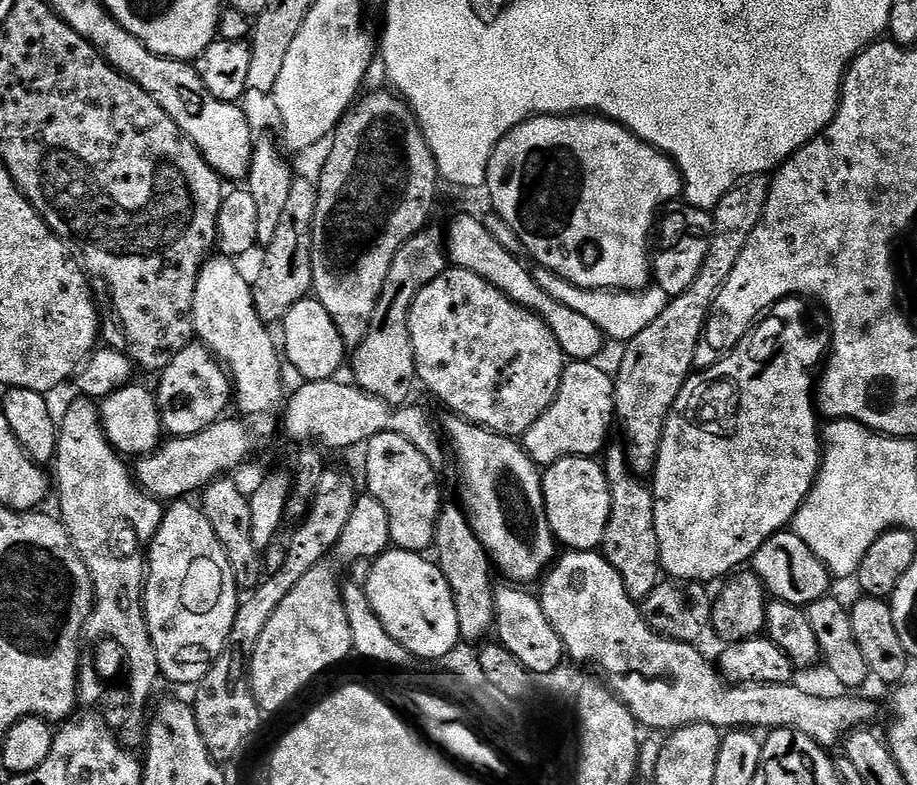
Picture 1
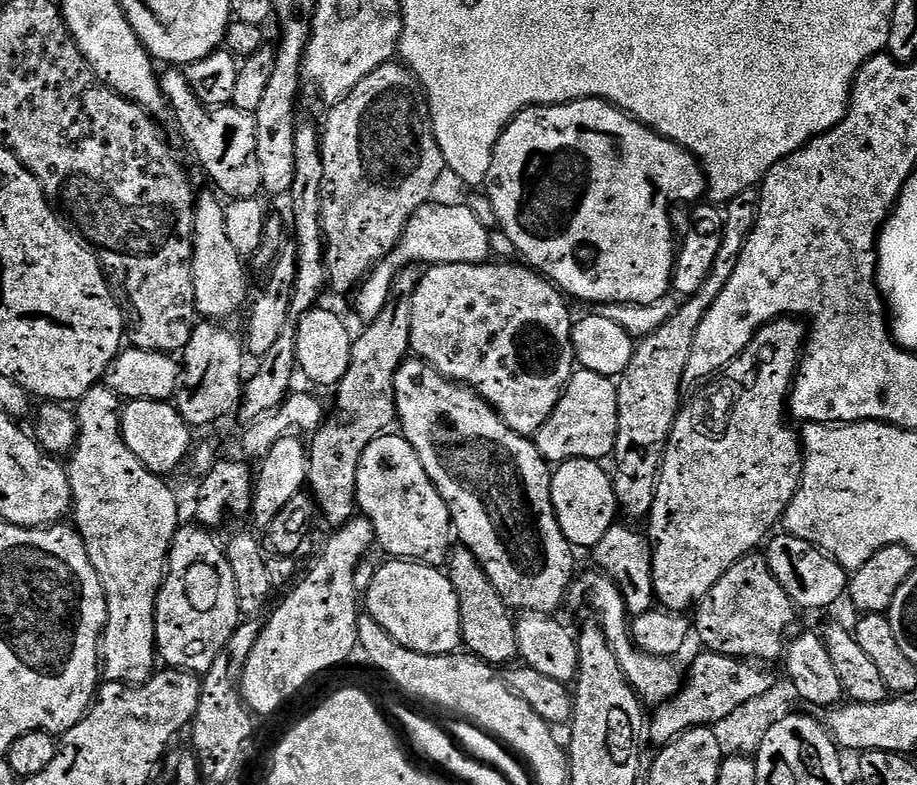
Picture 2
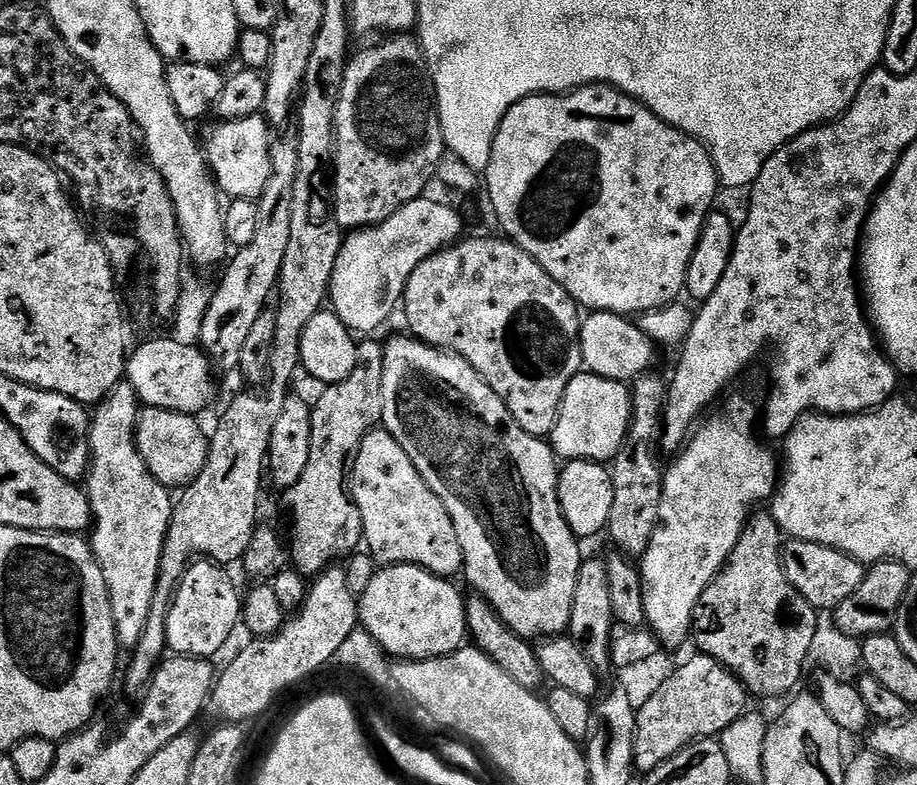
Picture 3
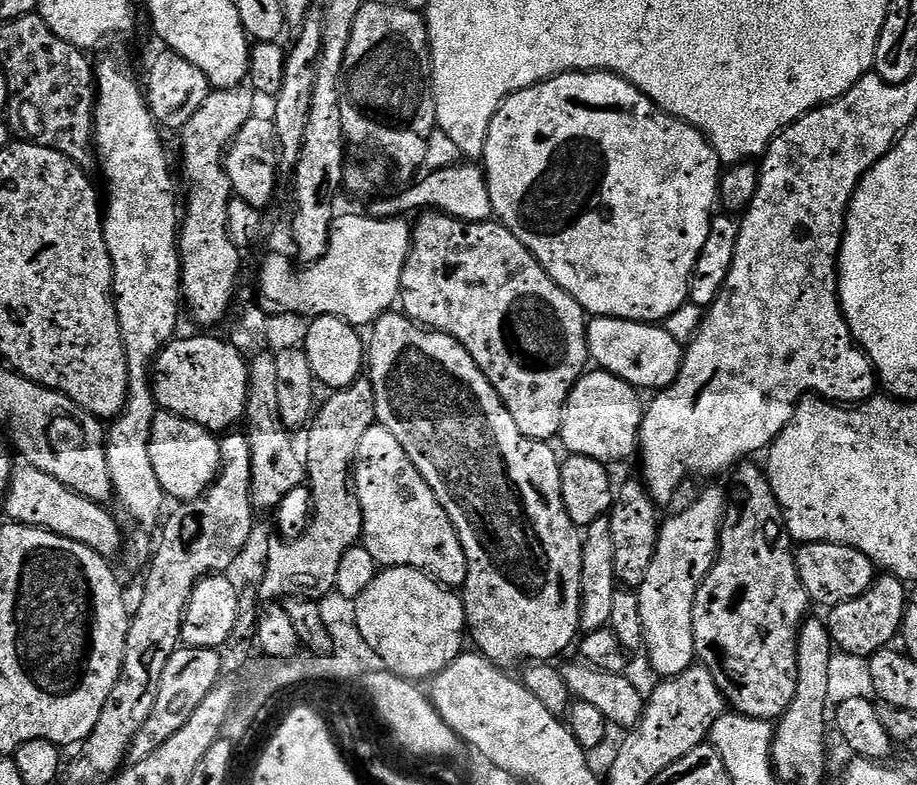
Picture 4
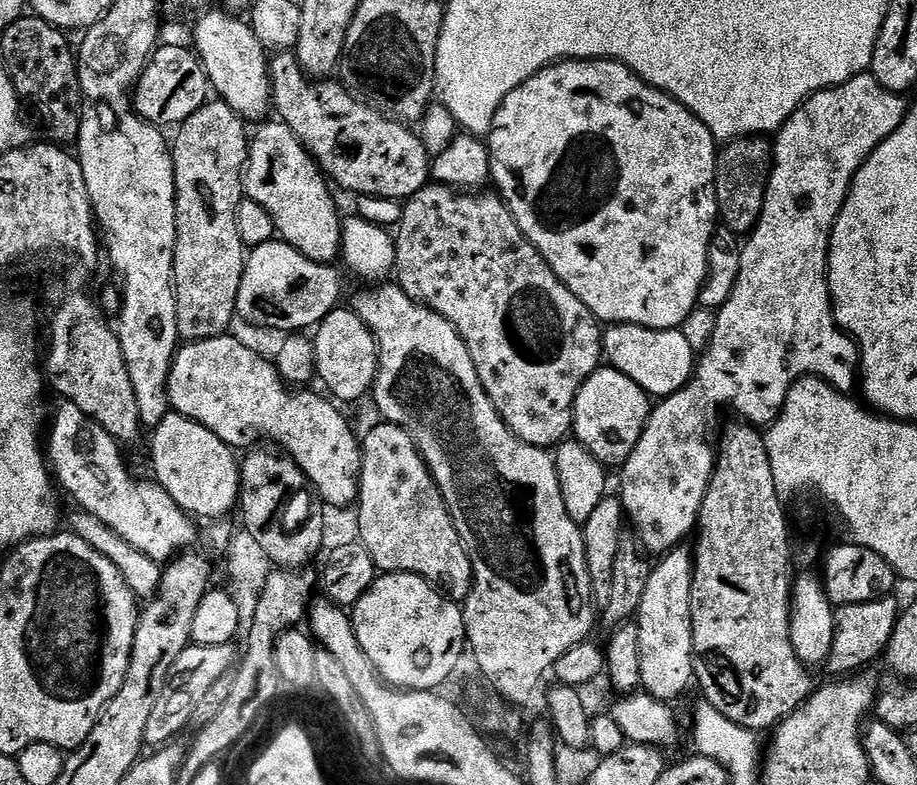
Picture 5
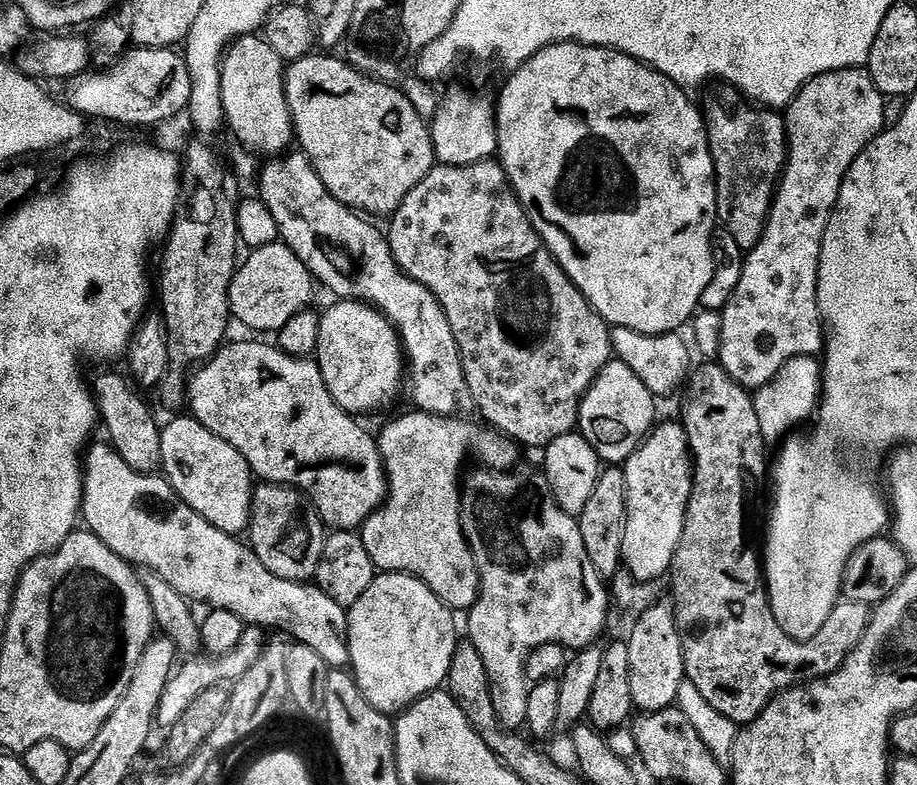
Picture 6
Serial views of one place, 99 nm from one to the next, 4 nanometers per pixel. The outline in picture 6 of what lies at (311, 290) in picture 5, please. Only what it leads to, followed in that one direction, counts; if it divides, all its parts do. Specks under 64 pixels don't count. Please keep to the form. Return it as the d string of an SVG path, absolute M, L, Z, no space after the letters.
M282 242L262 246L247 253L248 261L241 263L232 277L228 301L232 316L256 332L278 334L290 318L305 311L312 300L314 281L306 266Z

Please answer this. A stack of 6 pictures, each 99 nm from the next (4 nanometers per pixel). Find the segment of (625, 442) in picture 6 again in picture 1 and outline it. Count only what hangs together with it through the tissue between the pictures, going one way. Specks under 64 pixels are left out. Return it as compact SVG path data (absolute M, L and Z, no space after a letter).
M578 360L569 363L567 367L565 367L564 373L562 374L560 392L556 396L556 401L541 414L541 416L538 418L538 422L534 422L534 426L530 426L530 430L524 433L522 437L522 443L526 451L528 451L529 458L531 458L532 461L537 464L537 466L547 466L552 464L555 460L561 460L567 456L590 456L596 458L605 451L606 445L609 443L609 441L607 442L608 431L611 430L612 420L614 421L614 417L616 416L616 385L614 383L613 377L611 375L607 376L607 374L604 373L598 365L599 363L589 362L587 360Z

